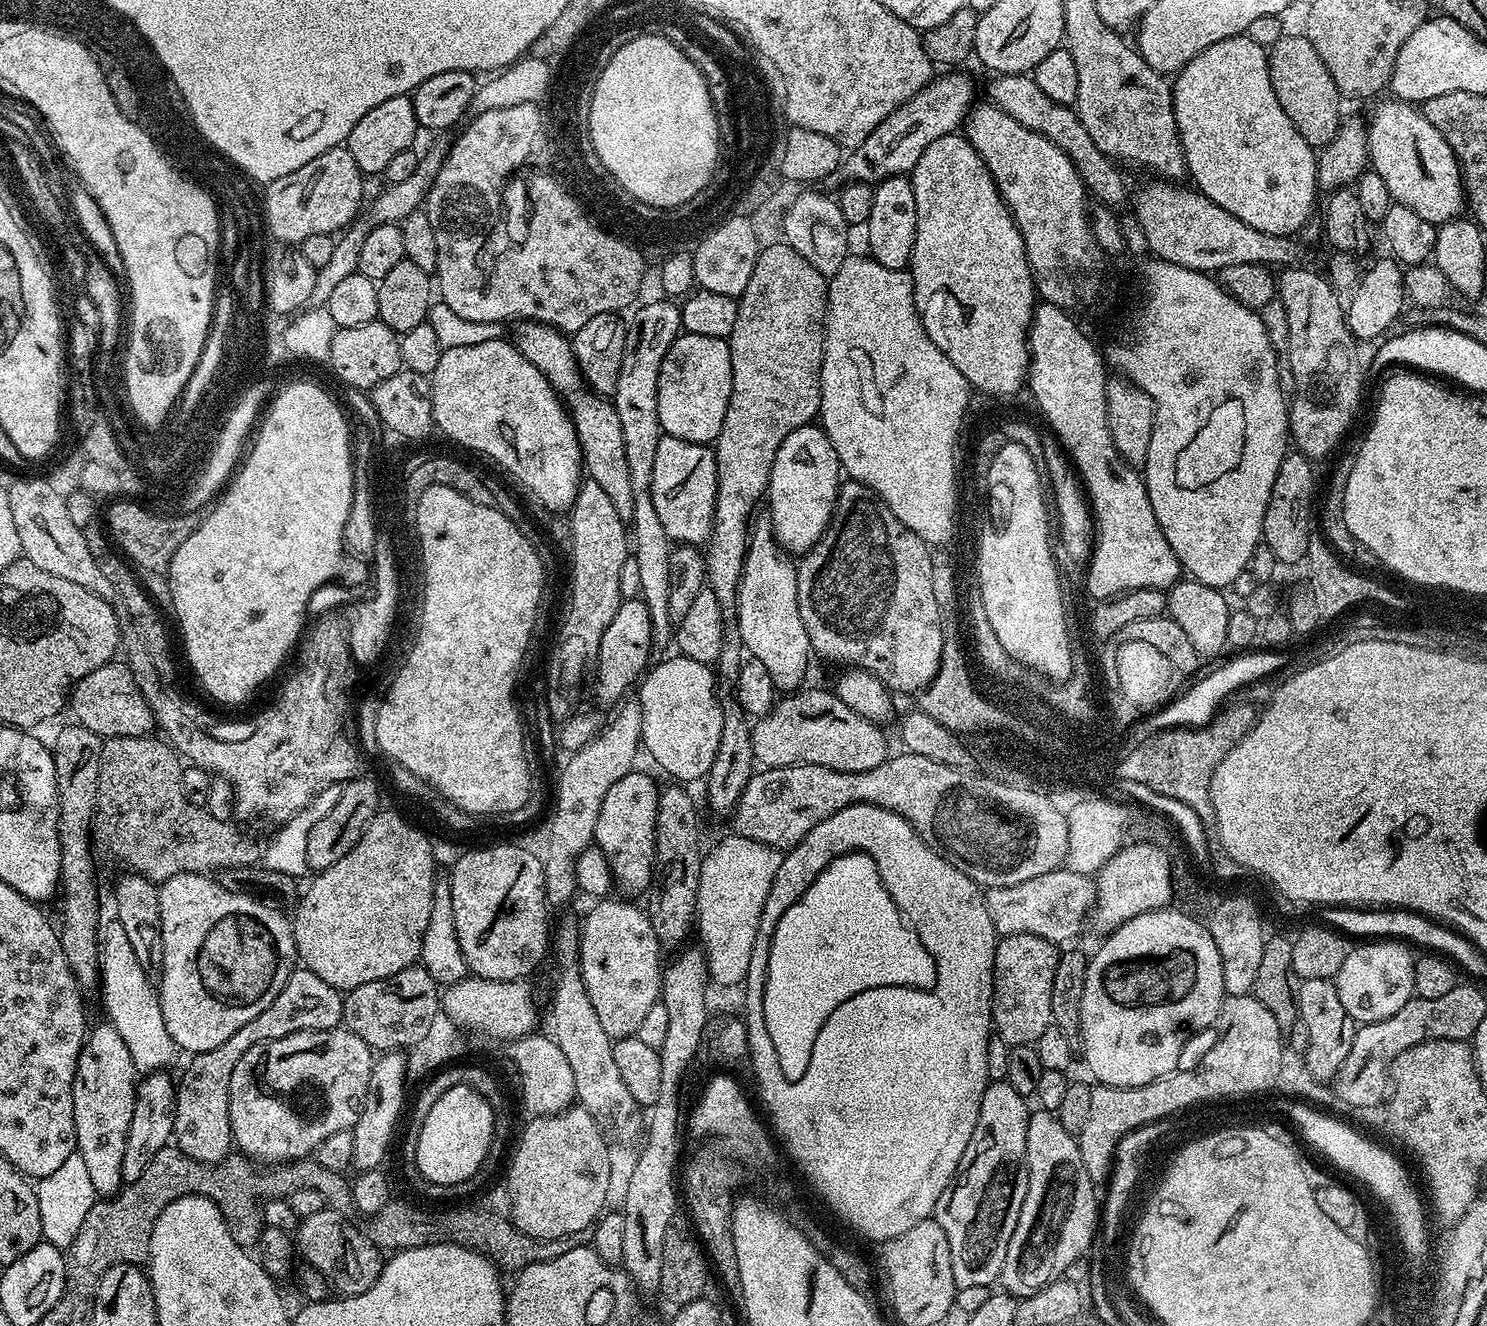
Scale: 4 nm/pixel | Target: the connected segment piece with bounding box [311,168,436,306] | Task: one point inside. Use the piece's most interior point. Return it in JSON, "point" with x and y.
{"point":[395,201]}

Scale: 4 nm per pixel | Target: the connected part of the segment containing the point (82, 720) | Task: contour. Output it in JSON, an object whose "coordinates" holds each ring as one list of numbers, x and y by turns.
{"coordinates":[[113,662,103,664,98,670,86,674,74,685,70,693,70,712,74,715,75,723,86,726,94,730,101,738,109,736,146,736,157,727,156,717,152,715,152,706,146,702,141,685,136,685,136,680,132,677,132,672,124,664]]}

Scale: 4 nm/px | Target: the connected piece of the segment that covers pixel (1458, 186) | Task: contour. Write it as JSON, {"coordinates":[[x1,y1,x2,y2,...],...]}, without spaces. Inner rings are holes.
{"coordinates":[[1387,99,1379,101,1372,121,1369,119,1366,124,1371,171,1382,174,1382,182,1386,182,1386,190,1390,190,1395,203,1410,206,1426,222,1439,226,1457,219,1463,213,1460,211,1465,211,1466,193,1456,155,1415,103]]}

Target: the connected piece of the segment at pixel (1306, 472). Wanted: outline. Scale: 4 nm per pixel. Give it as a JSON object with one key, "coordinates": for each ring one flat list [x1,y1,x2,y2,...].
{"coordinates":[[1292,450,1285,456,1282,466,1278,466,1278,478,1274,478,1274,490,1270,490,1270,502,1266,502,1266,514,1264,515,1264,531,1262,533,1263,543,1274,550,1277,561,1281,565,1296,564,1303,561,1307,554,1307,544,1310,542,1310,536,1314,531,1314,508,1312,512,1312,503,1317,503,1318,492,1316,496,1316,472,1313,461,1302,453]]}

